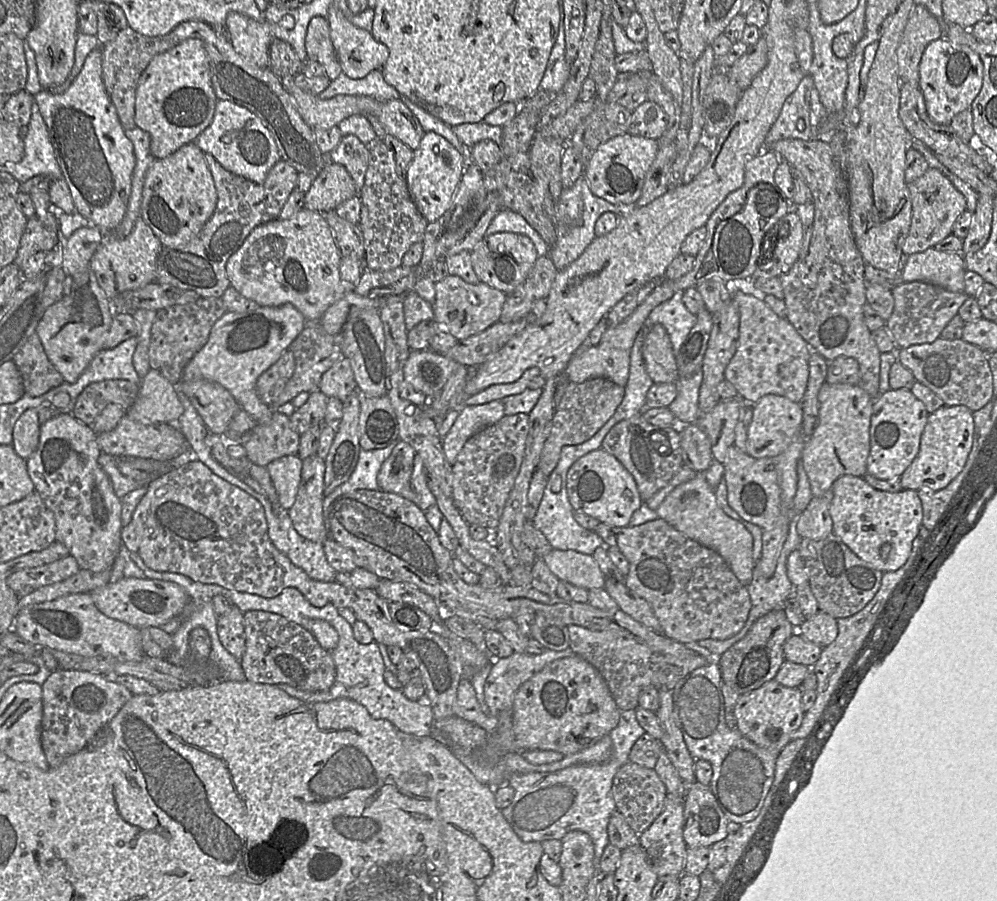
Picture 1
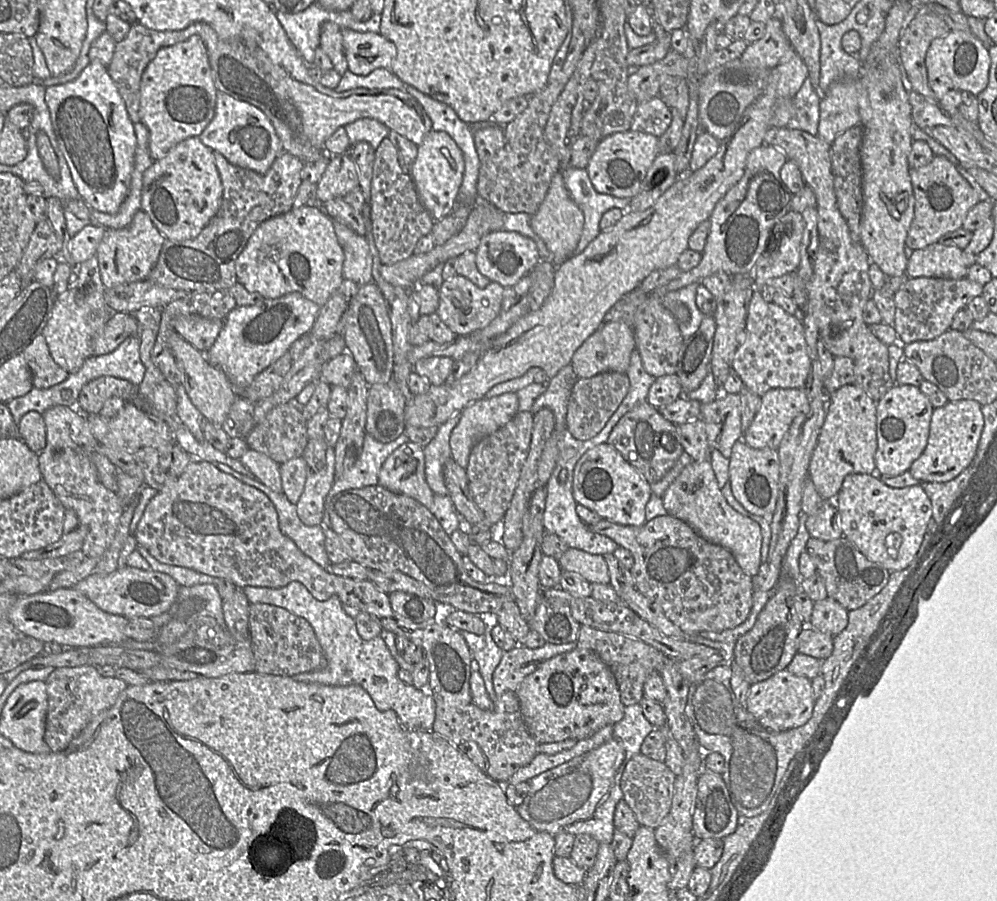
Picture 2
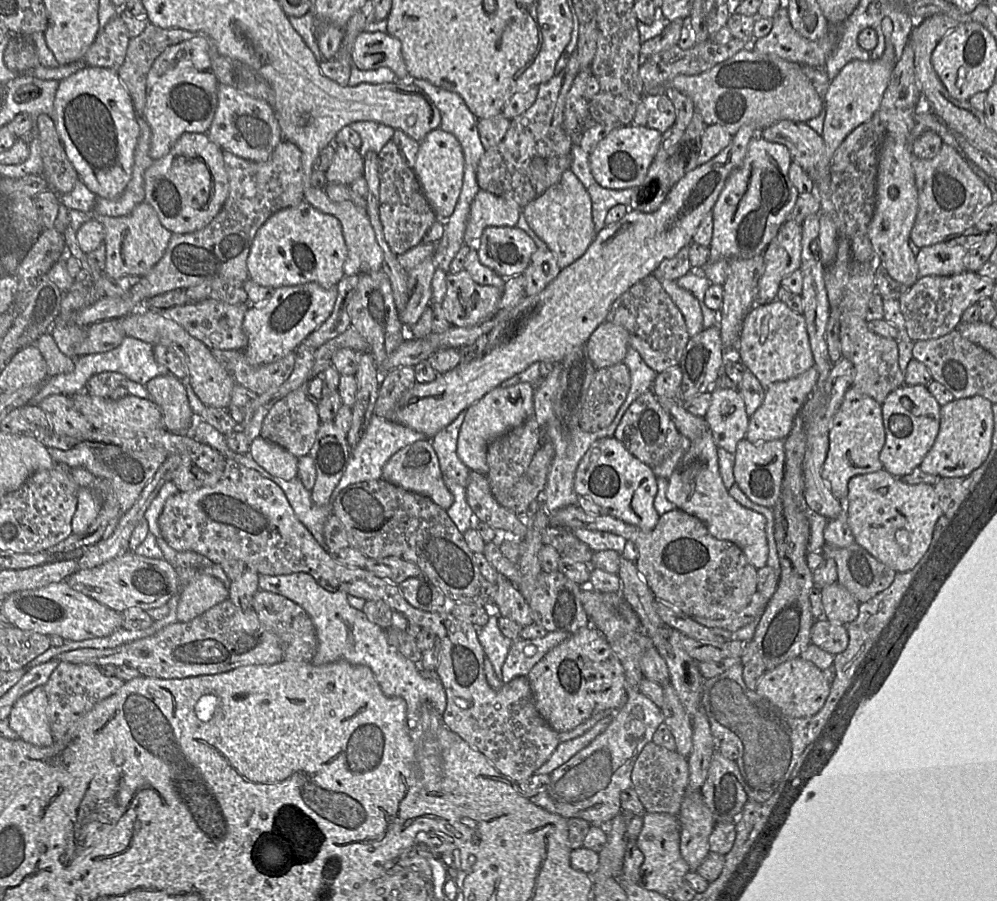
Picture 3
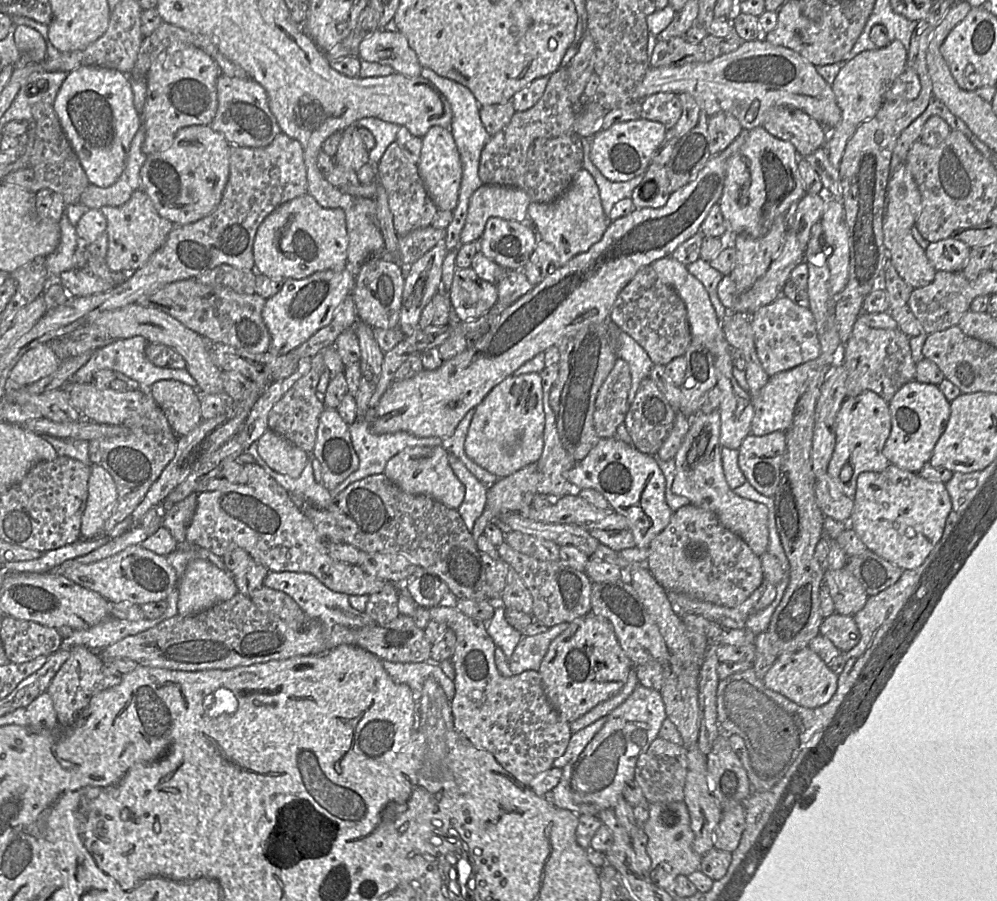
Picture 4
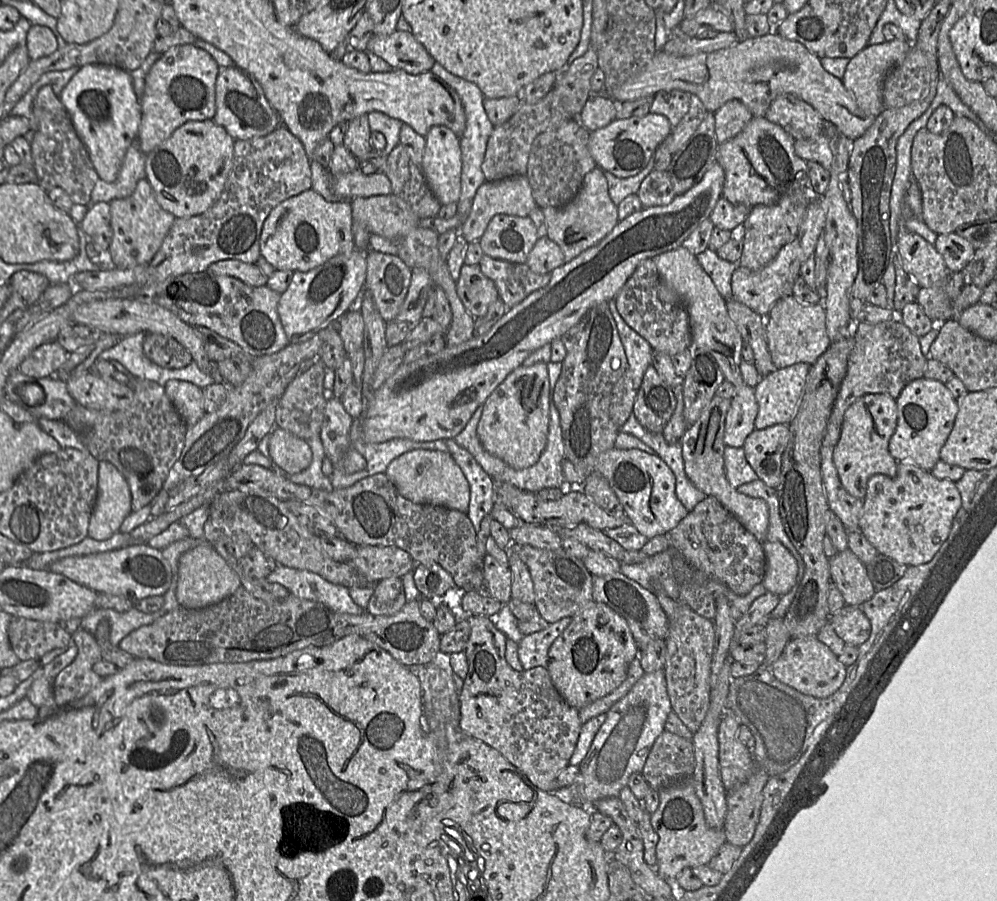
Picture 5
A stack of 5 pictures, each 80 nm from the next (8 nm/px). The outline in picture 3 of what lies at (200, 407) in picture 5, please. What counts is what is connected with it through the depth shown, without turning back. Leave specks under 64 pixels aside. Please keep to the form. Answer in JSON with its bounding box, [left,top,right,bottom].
[144,374,196,434]

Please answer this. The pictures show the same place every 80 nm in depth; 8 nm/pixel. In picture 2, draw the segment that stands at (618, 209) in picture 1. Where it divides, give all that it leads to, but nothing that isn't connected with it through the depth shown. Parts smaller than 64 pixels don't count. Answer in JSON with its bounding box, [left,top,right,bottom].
[562,165,631,256]

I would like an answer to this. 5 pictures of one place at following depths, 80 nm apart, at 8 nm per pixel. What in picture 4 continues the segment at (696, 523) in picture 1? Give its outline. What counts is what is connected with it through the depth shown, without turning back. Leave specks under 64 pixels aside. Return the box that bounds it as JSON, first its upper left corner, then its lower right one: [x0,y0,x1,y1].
[671,409,769,557]

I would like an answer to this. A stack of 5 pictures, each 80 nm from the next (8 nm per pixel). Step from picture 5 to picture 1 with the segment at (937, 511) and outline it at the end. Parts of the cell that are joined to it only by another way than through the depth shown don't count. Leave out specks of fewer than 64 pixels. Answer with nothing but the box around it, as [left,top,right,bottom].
[829,475,923,572]

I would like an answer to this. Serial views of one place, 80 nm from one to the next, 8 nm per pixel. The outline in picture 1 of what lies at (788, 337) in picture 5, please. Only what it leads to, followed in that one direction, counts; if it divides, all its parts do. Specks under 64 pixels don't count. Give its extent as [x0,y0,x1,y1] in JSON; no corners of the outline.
[724,292,811,405]

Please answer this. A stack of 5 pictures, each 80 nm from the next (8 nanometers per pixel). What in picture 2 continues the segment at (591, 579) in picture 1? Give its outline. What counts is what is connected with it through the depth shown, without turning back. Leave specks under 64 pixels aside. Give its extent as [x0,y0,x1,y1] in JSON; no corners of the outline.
[559,548,609,583]

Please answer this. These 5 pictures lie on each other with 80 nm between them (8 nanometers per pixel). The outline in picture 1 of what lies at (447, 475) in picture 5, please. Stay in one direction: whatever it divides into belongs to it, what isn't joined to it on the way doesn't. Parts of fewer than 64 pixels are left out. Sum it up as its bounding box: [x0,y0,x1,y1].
[377,441,416,495]

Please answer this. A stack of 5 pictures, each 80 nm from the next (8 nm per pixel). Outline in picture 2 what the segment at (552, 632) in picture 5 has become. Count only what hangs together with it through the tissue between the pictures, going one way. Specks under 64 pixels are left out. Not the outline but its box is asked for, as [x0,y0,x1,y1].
[493,642,577,697]

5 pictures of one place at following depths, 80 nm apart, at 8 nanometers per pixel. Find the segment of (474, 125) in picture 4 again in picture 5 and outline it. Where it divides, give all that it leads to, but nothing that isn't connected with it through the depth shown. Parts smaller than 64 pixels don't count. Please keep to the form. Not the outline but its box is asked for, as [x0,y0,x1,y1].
[430,63,494,222]

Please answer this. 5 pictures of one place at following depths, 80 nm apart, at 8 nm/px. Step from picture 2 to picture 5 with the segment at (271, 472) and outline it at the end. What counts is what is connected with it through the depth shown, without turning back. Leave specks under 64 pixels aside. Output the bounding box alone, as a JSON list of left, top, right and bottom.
[269,428,312,474]

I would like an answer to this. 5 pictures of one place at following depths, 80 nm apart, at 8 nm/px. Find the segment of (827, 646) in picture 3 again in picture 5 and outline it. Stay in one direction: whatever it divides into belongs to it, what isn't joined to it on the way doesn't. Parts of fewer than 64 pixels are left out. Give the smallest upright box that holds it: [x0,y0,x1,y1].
[829,606,871,646]

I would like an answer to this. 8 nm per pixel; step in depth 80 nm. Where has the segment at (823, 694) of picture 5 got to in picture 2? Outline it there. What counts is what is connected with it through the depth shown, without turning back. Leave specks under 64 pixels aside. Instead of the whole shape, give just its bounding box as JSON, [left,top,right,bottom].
[746,668,815,732]

